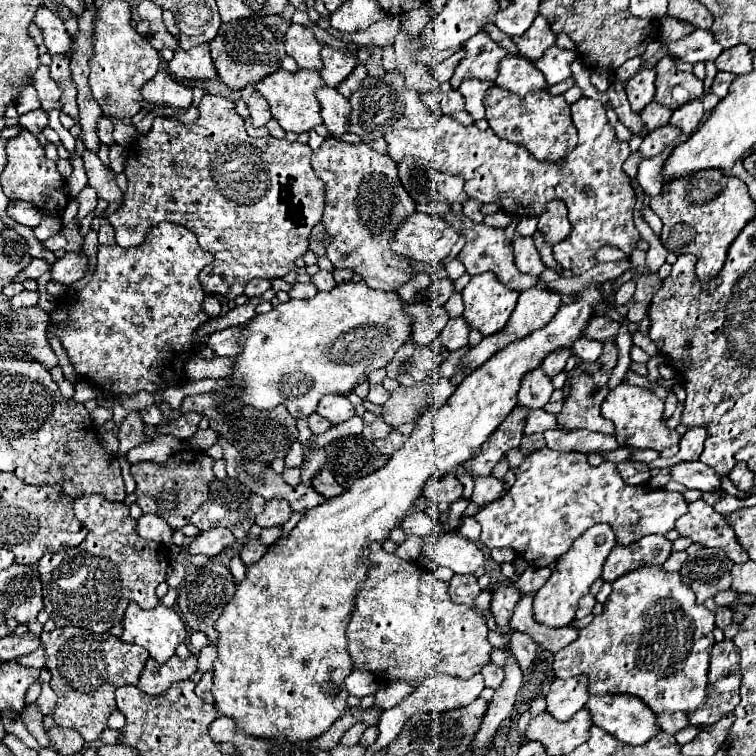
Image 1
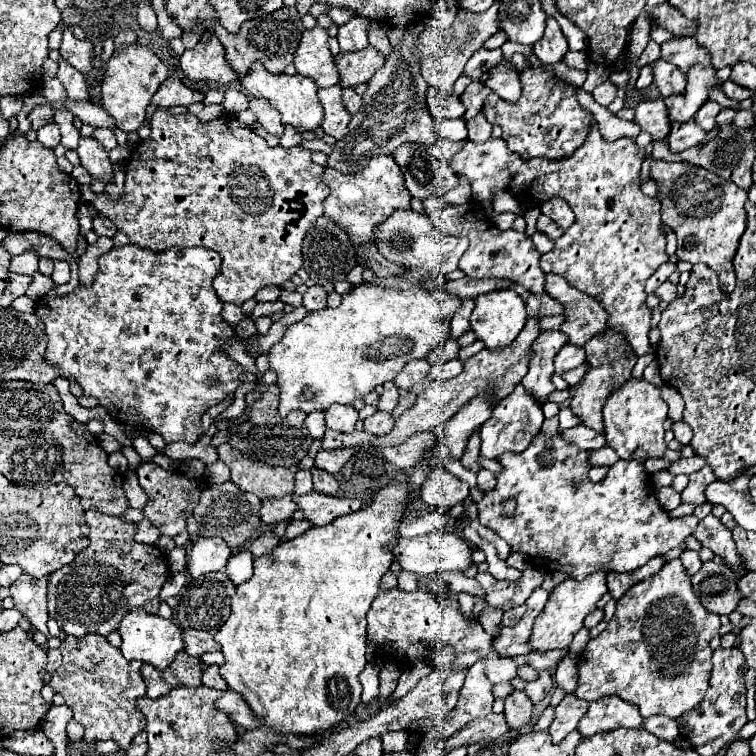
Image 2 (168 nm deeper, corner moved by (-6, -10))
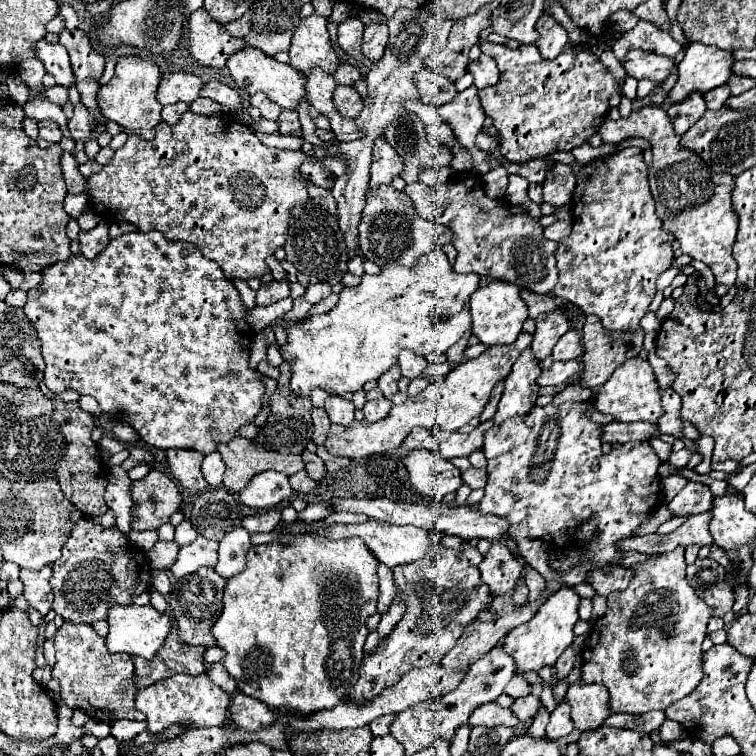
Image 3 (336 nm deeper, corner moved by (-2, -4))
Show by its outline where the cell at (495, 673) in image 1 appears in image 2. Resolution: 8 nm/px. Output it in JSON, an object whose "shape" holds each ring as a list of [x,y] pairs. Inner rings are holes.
{"shape":[[[514,690],[504,700],[504,716],[510,724],[510,728],[522,728],[530,722],[532,716],[532,702],[522,690]]]}

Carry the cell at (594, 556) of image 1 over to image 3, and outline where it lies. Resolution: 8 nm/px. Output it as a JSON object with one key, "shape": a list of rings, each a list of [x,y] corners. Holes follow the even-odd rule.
{"shape":[[[564,586],[554,592],[546,604],[542,604],[538,614],[530,622],[526,622],[526,626],[510,630],[510,634],[504,638],[504,650],[512,656],[518,676],[524,676],[526,672],[538,672],[544,666],[556,664],[560,654],[574,642],[572,628],[578,620],[578,604],[580,596],[572,588]]]}

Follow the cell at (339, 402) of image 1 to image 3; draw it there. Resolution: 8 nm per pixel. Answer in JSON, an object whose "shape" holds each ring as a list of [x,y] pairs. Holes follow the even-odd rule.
{"shape":[[[328,396],[328,400],[324,402],[324,410],[330,416],[332,424],[342,424],[348,426],[350,422],[354,422],[354,404],[342,396]]]}

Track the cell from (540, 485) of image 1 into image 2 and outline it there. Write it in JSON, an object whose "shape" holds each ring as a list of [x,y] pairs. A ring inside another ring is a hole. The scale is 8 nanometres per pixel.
{"shape":[[[554,434],[536,436],[524,452],[506,452],[498,462],[504,470],[496,478],[498,484],[494,492],[483,495],[478,510],[500,505],[508,498],[516,498],[516,510],[512,516],[478,512],[480,524],[504,538],[512,552],[526,554],[536,568],[548,572],[566,572],[574,580],[582,580],[598,568],[632,572],[650,558],[676,548],[698,526],[694,514],[670,518],[670,514],[660,508],[648,486],[642,460],[618,460],[610,466],[604,480],[590,482],[586,452],[566,444]]]}

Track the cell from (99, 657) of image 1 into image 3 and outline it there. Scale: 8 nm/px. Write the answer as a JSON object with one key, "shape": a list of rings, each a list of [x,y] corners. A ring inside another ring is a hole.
{"shape":[[[64,622],[56,630],[56,664],[54,674],[62,686],[62,700],[74,708],[84,710],[90,718],[112,724],[114,720],[144,720],[144,714],[136,710],[134,698],[138,688],[134,686],[134,662],[130,654],[110,654],[104,638],[100,638],[90,624]]]}

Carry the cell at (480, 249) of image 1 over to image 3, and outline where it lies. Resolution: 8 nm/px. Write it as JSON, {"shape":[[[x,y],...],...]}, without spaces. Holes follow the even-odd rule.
{"shape":[[[476,172],[458,174],[436,186],[414,182],[408,184],[404,192],[412,198],[414,208],[422,218],[454,232],[454,248],[458,256],[452,268],[458,274],[474,272],[490,276],[494,280],[518,284],[536,294],[548,294],[556,286],[558,268],[554,250],[558,250],[558,242],[544,238],[544,228],[538,218],[532,218],[530,214],[514,214],[504,198],[488,198],[482,190],[482,178]]]}

